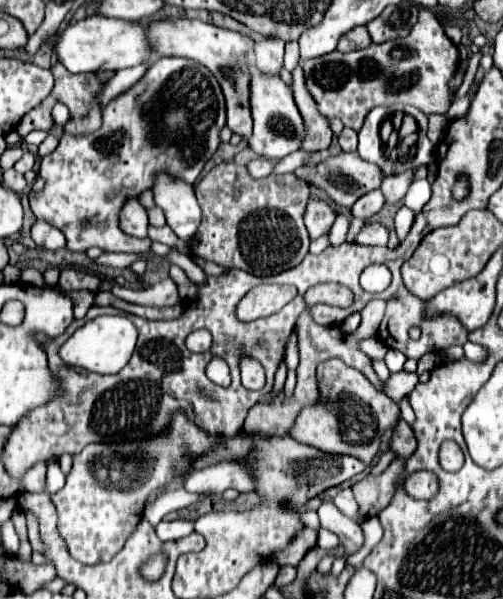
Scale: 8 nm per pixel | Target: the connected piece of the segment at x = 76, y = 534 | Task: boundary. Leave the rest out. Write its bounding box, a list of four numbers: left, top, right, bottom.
[51,414,223,564]

